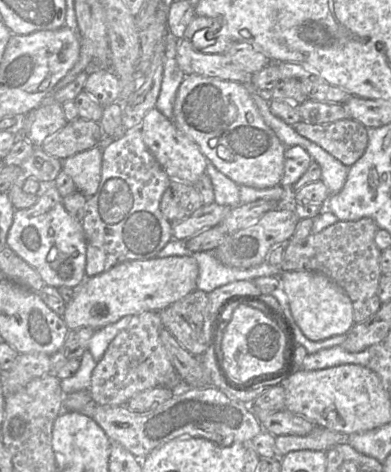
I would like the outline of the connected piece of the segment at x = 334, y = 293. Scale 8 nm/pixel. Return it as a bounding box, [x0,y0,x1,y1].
[279,271,354,341]

